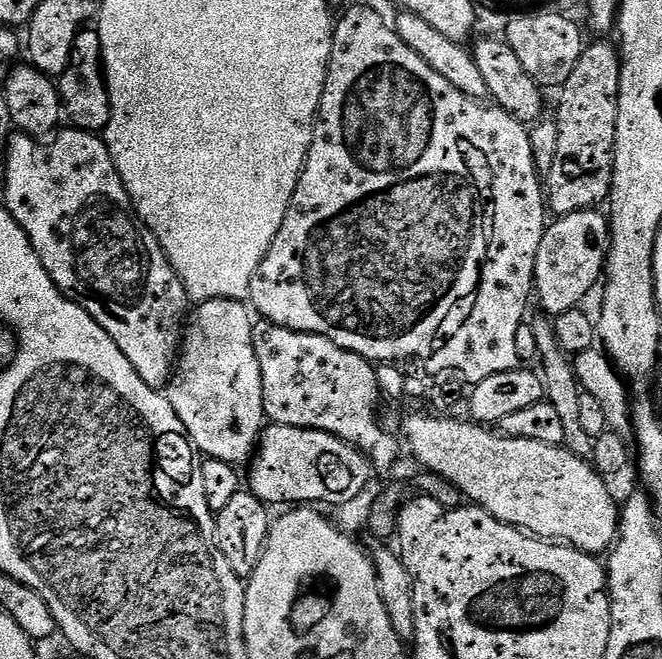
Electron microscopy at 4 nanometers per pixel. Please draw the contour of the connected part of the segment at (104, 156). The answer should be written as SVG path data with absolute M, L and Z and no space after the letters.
M73 126L57 131L47 142L41 142L37 137L23 134L9 136L8 153L6 154L6 182L2 185L2 192L4 192L3 207L8 209L14 222L18 222L18 226L22 226L26 238L30 238L30 246L34 246L34 254L38 254L38 258L42 262L46 274L50 274L54 286L58 286L60 293L67 296L68 299L74 301L78 306L82 306L82 310L86 310L86 314L90 314L94 318L94 322L98 322L98 326L102 326L102 330L106 330L106 334L110 334L110 338L114 338L118 350L122 350L122 354L126 354L126 358L130 358L130 366L134 366L134 370L138 370L138 378L142 378L142 382L146 382L146 386L157 390L167 389L172 379L174 365L178 360L178 353L182 347L182 337L186 331L186 317L190 312L188 290L178 278L172 263L166 258L158 238L143 223L135 206L132 205L130 194L114 166L108 145L104 143L103 139L95 132L84 132Z

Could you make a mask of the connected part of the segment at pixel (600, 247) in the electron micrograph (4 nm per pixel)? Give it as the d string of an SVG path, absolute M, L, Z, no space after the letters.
M596 208L553 219L545 227L542 246L536 259L535 295L549 317L581 307L592 287L601 283L606 272L606 216Z

